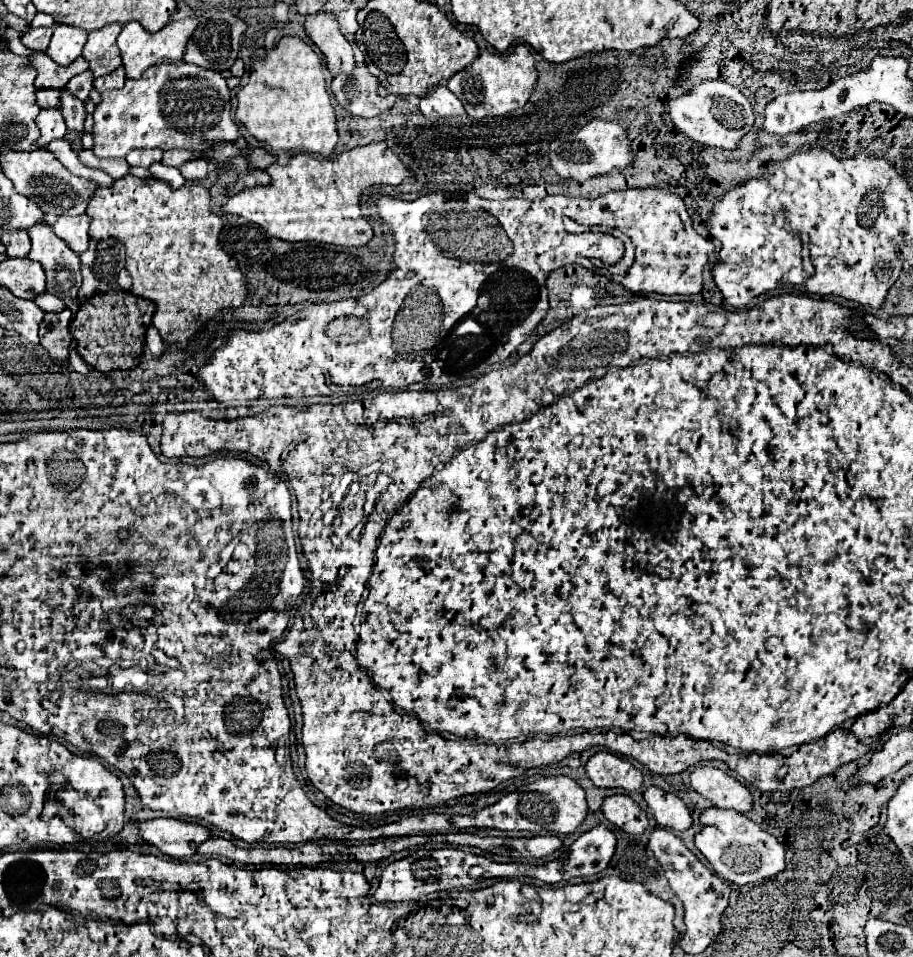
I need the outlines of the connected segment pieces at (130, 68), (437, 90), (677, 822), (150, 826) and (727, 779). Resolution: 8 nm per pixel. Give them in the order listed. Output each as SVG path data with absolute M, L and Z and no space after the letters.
M183 18L183 20L177 20L177 22L171 20L159 32L151 34L139 22L127 22L123 26L121 34L117 36L117 46L121 50L121 58L123 58L123 66L125 66L127 78L141 76L149 66L153 66L159 60L181 60L183 54L185 54L187 42L193 36L193 30L197 26L199 26L197 18Z
M435 84L425 96L421 96L419 108L427 118L451 118L465 112L461 100L445 84Z
M649 786L643 792L643 800L653 812L653 818L657 820L659 826L663 828L673 828L673 830L687 830L691 826L691 814L681 798L677 798L671 792L665 792L657 786Z
M155 818L135 822L145 842L157 846L163 854L171 858L185 858L195 854L197 846L205 842L211 832L199 824L179 822L175 818Z
M711 766L695 768L689 774L689 780L693 790L709 798L717 808L731 808L745 814L753 806L753 798L747 786L719 768L711 768Z

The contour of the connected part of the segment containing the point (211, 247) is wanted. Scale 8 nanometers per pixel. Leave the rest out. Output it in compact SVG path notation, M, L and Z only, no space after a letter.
M127 174L107 188L97 188L97 192L89 198L87 214L91 218L89 236L93 240L117 238L127 248L125 268L133 278L131 292L135 296L149 298L155 304L153 326L167 344L177 342L179 346L185 346L187 340L193 338L195 332L203 326L203 322L213 318L219 308L235 308L243 304L247 296L245 276L241 274L237 262L227 252L223 252L219 244L223 220L209 210L207 188L195 182L187 182L173 190L163 180L135 178Z

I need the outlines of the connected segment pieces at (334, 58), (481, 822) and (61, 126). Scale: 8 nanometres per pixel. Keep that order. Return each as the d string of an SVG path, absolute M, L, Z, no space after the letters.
M315 12L313 16L307 16L305 30L311 36L311 40L319 46L319 50L325 54L329 70L333 74L351 72L351 68L355 66L353 50L341 34L337 16L333 12Z
M545 776L531 784L529 792L515 790L505 794L499 802L485 806L475 816L443 816L443 814L427 814L421 816L421 830L435 830L435 832L449 832L453 828L497 828L497 830L527 830L533 834L553 832L553 834L571 834L583 822L587 814L587 802L583 788L567 778L567 776Z
M57 108L41 110L37 116L37 126L41 130L41 136L37 140L39 146L45 146L47 142L51 142L55 138L63 138L67 132L65 120L61 120L61 112Z

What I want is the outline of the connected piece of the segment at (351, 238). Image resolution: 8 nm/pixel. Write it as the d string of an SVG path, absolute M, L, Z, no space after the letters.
M371 142L367 146L355 146L353 150L345 150L335 158L317 160L309 154L295 154L289 158L285 166L271 164L265 170L271 176L271 184L267 186L253 186L245 188L227 198L223 204L223 212L237 214L257 226L261 226L269 236L277 236L287 242L323 242L323 244L337 244L337 246L363 246L373 238L373 230L369 222L363 222L363 214L359 210L361 190L373 184L401 184L411 172L403 166L403 162L387 148L385 142Z

